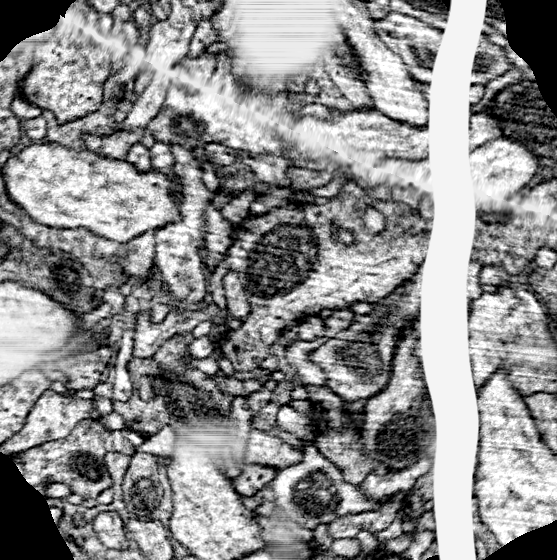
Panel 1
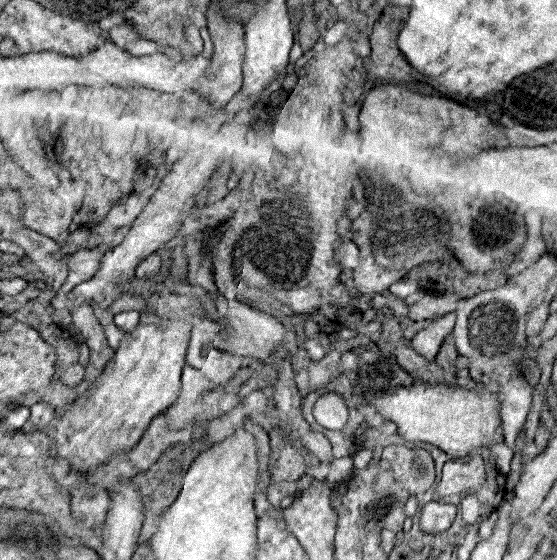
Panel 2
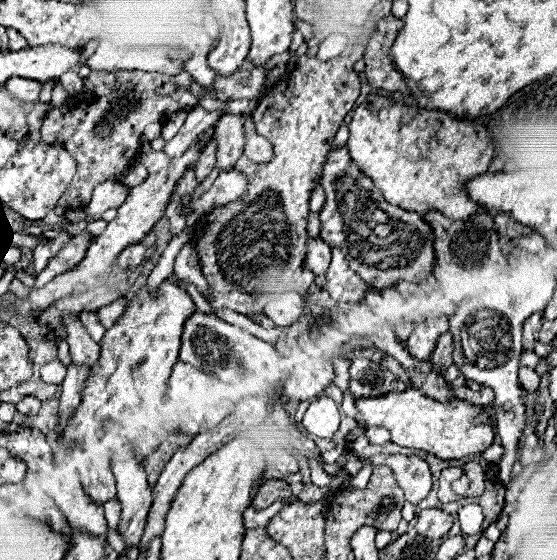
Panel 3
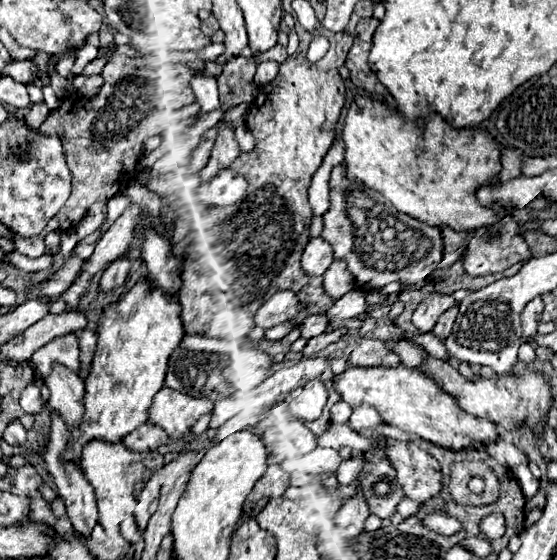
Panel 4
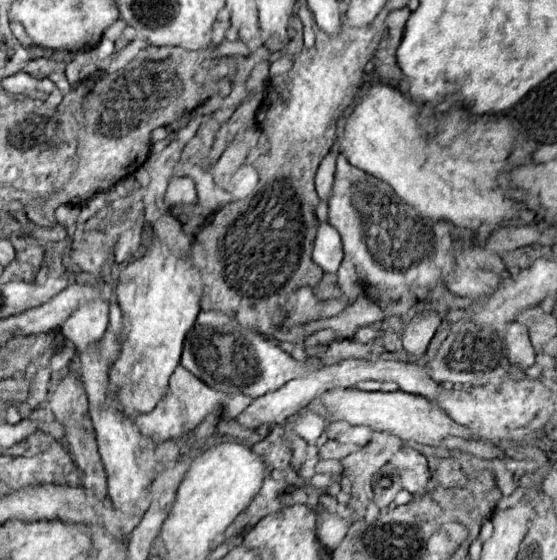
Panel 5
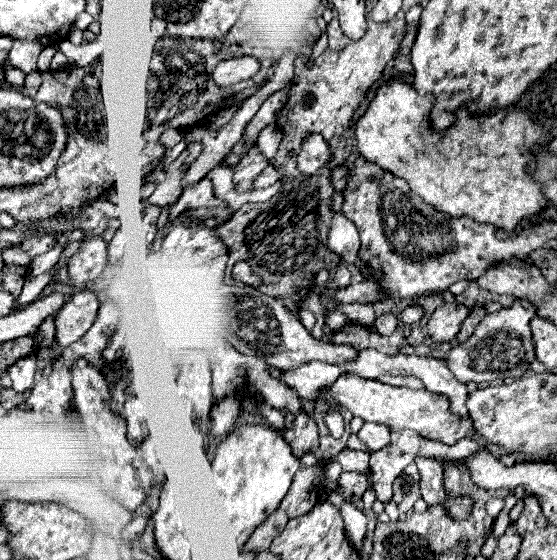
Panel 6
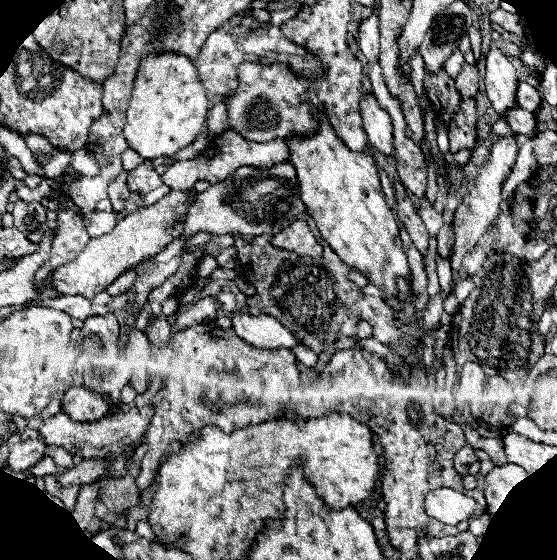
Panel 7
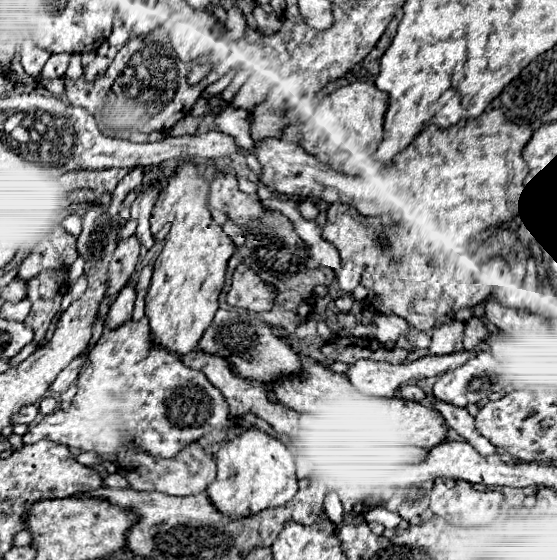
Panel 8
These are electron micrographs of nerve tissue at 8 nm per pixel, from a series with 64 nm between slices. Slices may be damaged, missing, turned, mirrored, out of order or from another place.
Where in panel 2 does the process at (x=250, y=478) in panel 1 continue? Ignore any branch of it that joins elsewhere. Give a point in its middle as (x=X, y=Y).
(x=446, y=358)

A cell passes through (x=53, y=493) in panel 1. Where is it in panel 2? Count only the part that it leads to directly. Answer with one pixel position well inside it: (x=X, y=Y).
(x=387, y=540)

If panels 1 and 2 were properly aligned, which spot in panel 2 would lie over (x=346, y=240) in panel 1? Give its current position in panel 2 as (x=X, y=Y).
(x=291, y=182)

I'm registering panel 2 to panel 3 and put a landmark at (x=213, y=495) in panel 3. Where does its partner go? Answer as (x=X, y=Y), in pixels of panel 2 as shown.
(x=222, y=481)

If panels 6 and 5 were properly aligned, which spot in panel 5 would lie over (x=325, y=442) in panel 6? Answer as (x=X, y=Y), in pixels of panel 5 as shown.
(x=300, y=449)

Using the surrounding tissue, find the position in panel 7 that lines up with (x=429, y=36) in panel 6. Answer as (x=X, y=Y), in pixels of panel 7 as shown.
(x=368, y=549)

